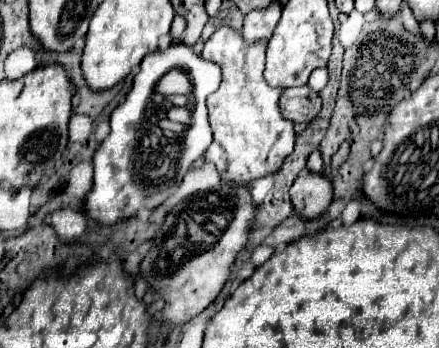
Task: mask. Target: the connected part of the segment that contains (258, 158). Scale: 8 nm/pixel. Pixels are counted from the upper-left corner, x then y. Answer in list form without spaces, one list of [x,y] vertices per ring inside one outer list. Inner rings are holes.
[[[220,27],[204,43],[202,57],[222,67],[222,83],[216,93],[208,95],[208,121],[212,127],[212,143],[204,159],[214,163],[220,177],[234,183],[250,183],[258,177],[280,169],[282,161],[294,149],[294,123],[280,113],[282,87],[270,87],[264,79],[266,41],[246,43],[240,31]]]

